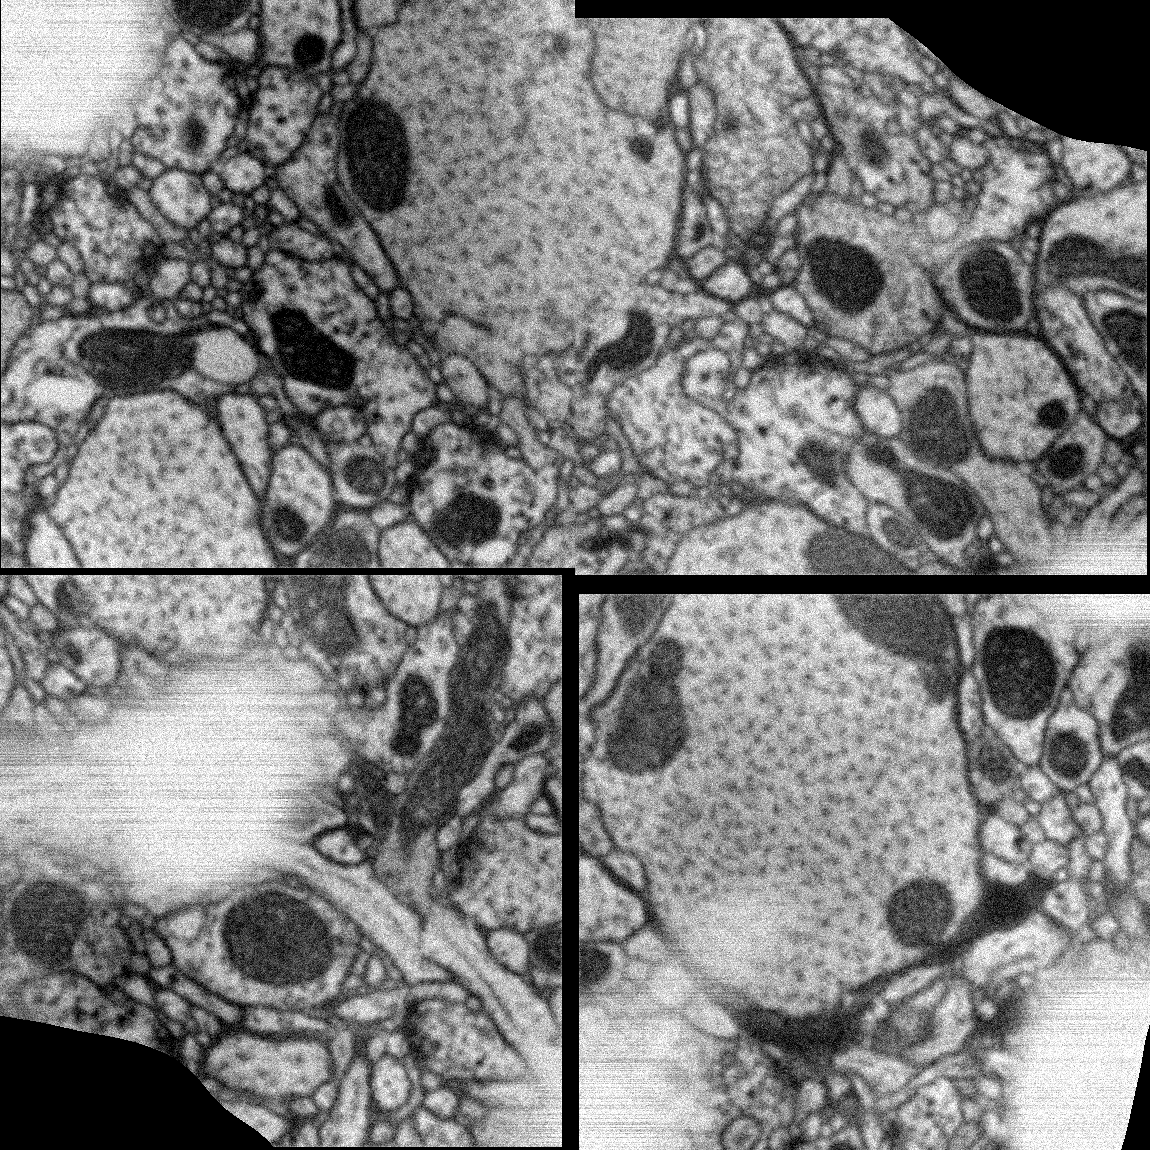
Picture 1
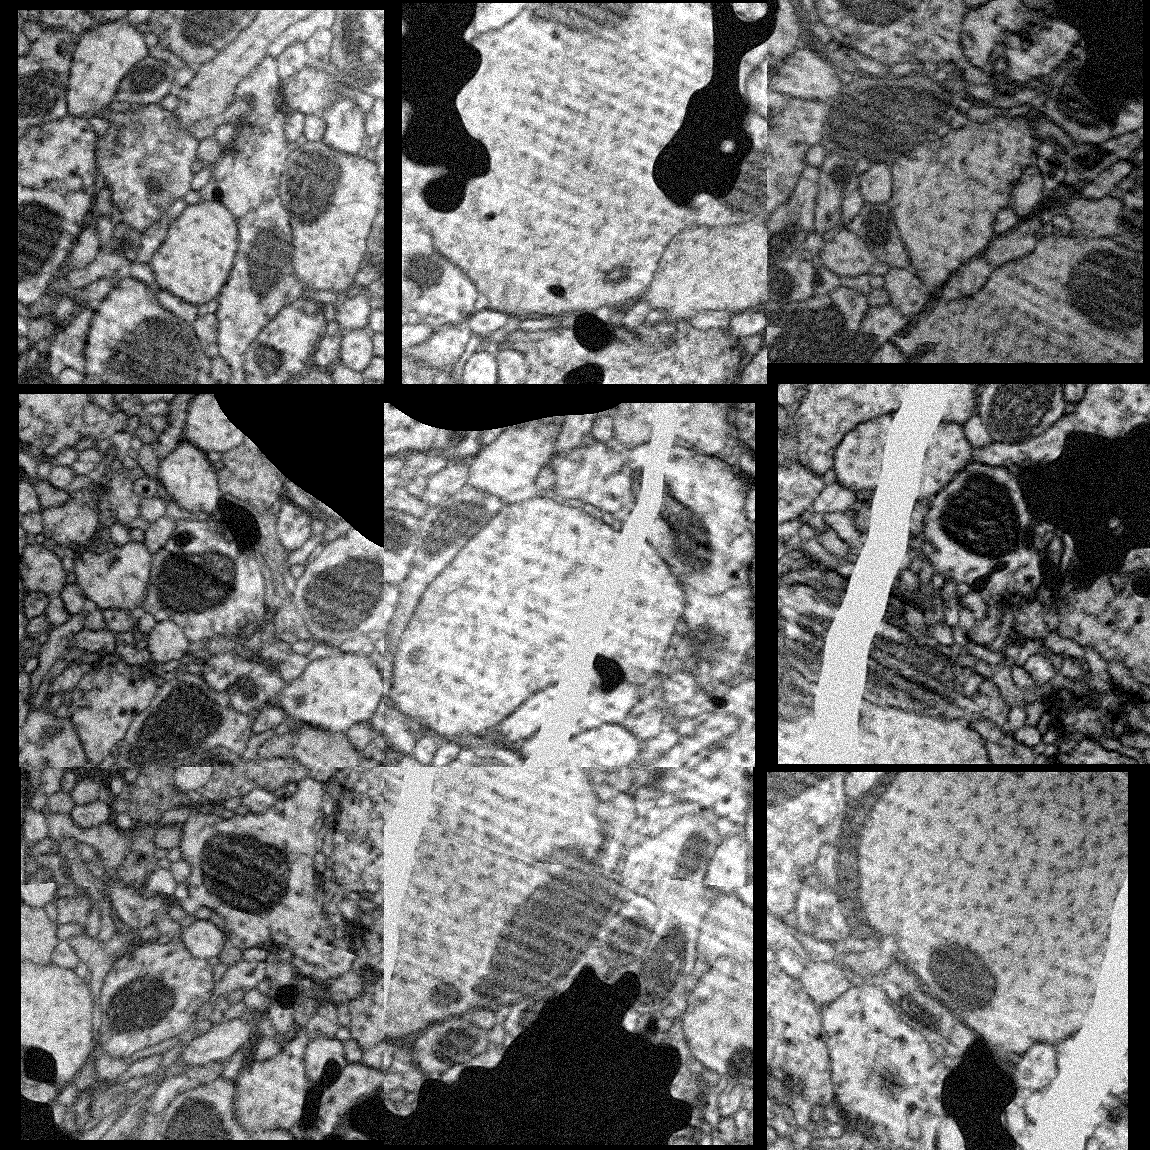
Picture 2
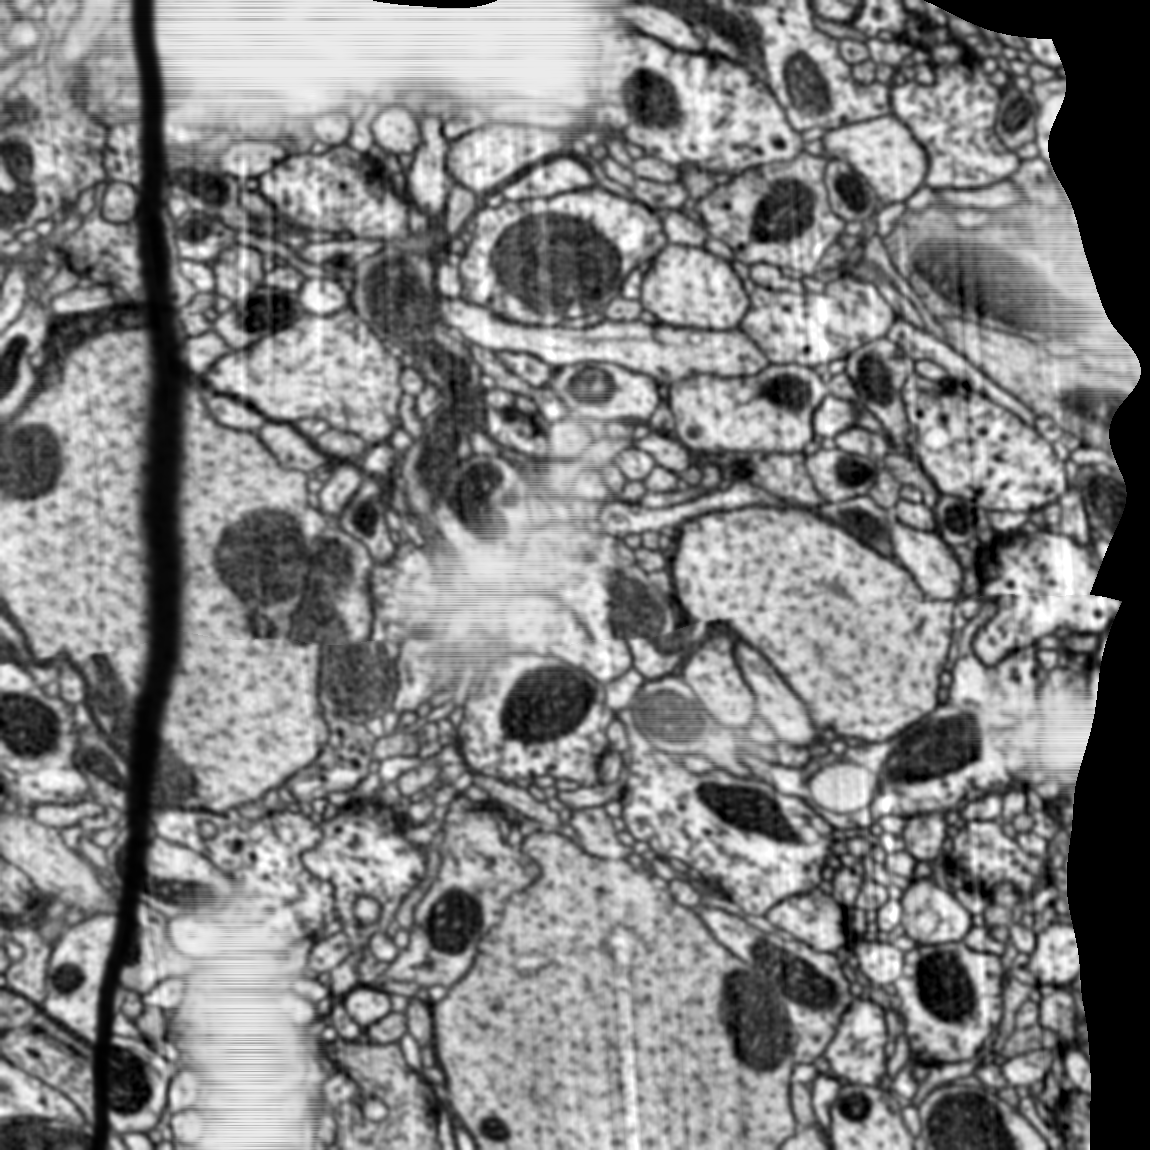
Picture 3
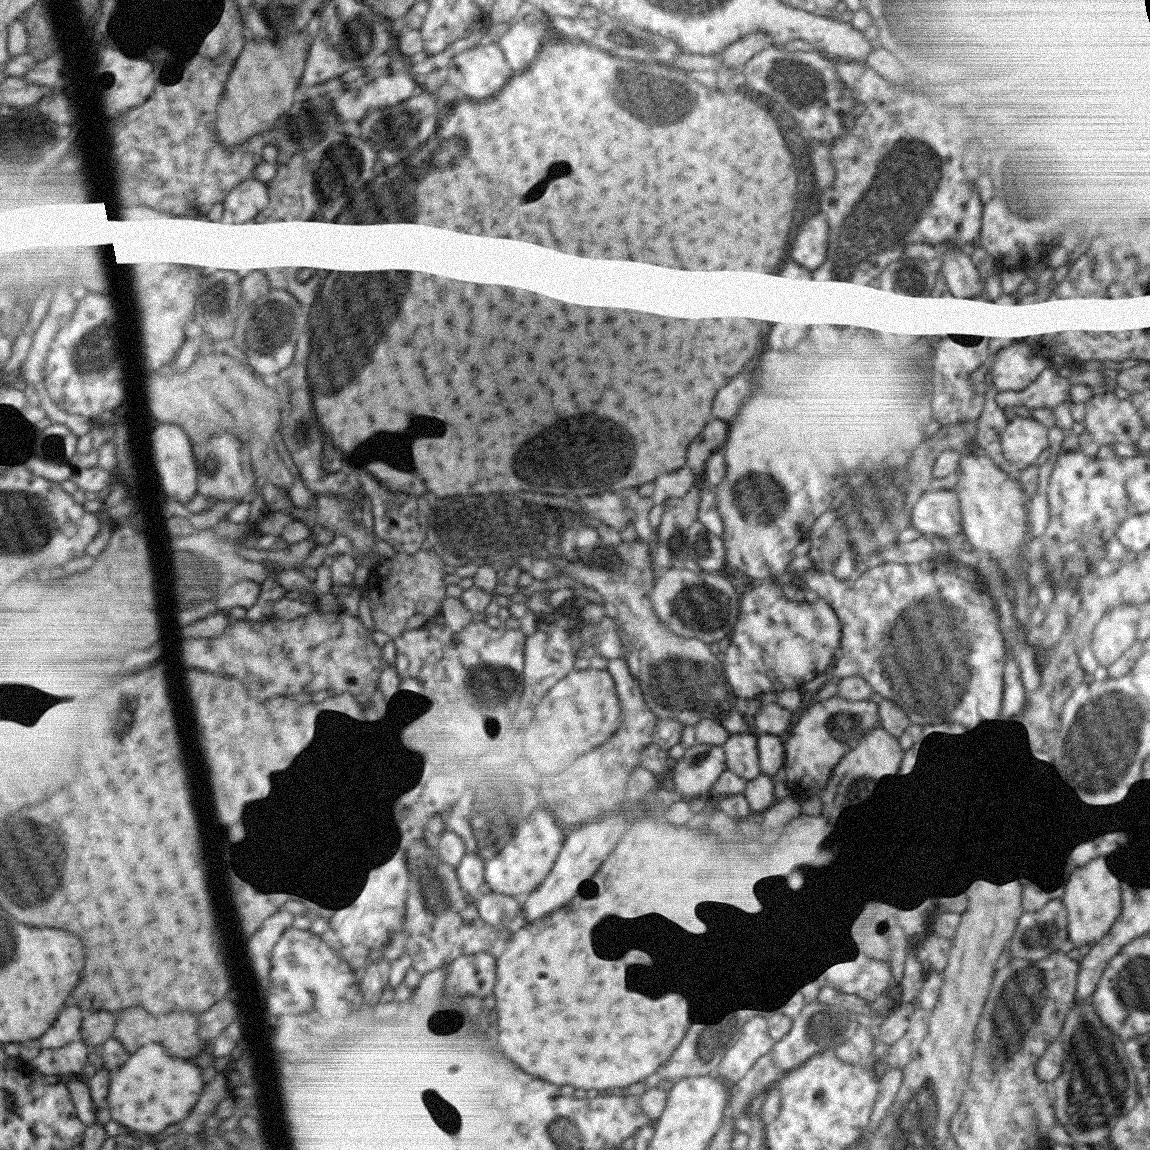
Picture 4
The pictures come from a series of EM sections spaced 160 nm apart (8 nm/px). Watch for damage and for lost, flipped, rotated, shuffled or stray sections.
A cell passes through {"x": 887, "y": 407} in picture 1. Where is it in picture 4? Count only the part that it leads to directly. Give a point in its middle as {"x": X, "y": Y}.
{"x": 169, "y": 449}

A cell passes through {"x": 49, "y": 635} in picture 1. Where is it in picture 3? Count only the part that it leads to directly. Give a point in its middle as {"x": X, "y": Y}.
{"x": 906, "y": 470}

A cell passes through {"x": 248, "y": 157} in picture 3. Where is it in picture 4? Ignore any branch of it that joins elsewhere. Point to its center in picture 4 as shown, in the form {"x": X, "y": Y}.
{"x": 961, "y": 277}

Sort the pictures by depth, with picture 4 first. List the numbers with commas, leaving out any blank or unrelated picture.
4, 2, 3, 1

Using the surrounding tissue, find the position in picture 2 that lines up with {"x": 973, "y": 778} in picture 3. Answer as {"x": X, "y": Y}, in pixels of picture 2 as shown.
{"x": 727, "y": 524}

